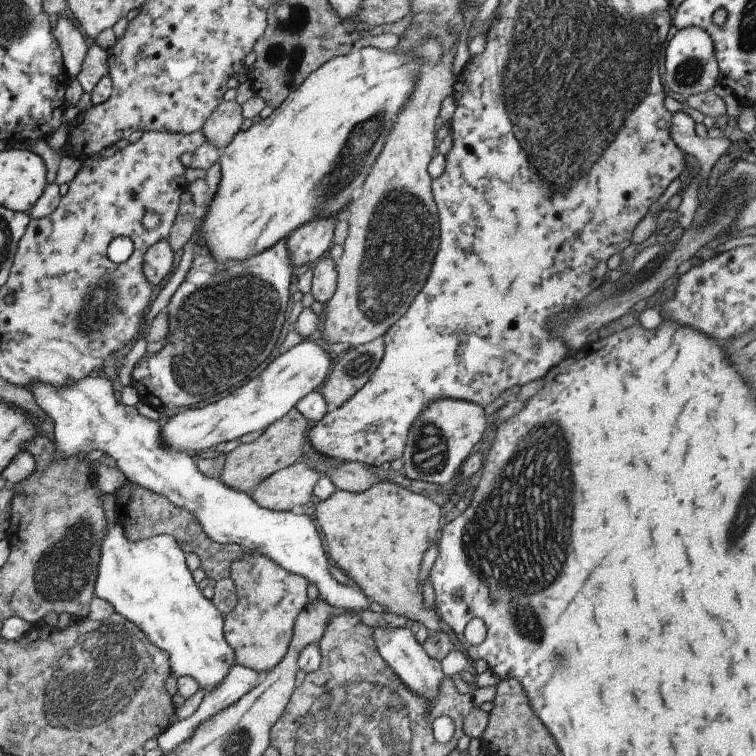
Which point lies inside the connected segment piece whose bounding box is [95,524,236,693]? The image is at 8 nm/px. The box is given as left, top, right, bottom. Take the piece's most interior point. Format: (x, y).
(148, 582)

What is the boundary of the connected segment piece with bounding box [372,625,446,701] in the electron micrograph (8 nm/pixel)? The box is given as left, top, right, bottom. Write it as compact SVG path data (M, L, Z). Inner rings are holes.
M411 625L405 628L373 628L373 639L377 651L394 671L394 674L419 697L425 697L427 701L434 701L441 692L441 685L445 679L445 674L440 666L440 660L430 658L424 647L421 646L414 637L415 628Z

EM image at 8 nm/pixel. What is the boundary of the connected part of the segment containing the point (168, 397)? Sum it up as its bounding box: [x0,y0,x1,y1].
[131,239,292,410]

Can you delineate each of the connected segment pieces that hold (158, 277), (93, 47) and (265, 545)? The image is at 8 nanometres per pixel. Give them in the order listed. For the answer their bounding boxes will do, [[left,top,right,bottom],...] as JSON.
[[142,239,174,287],[77,42,109,94],[31,372,370,612]]

